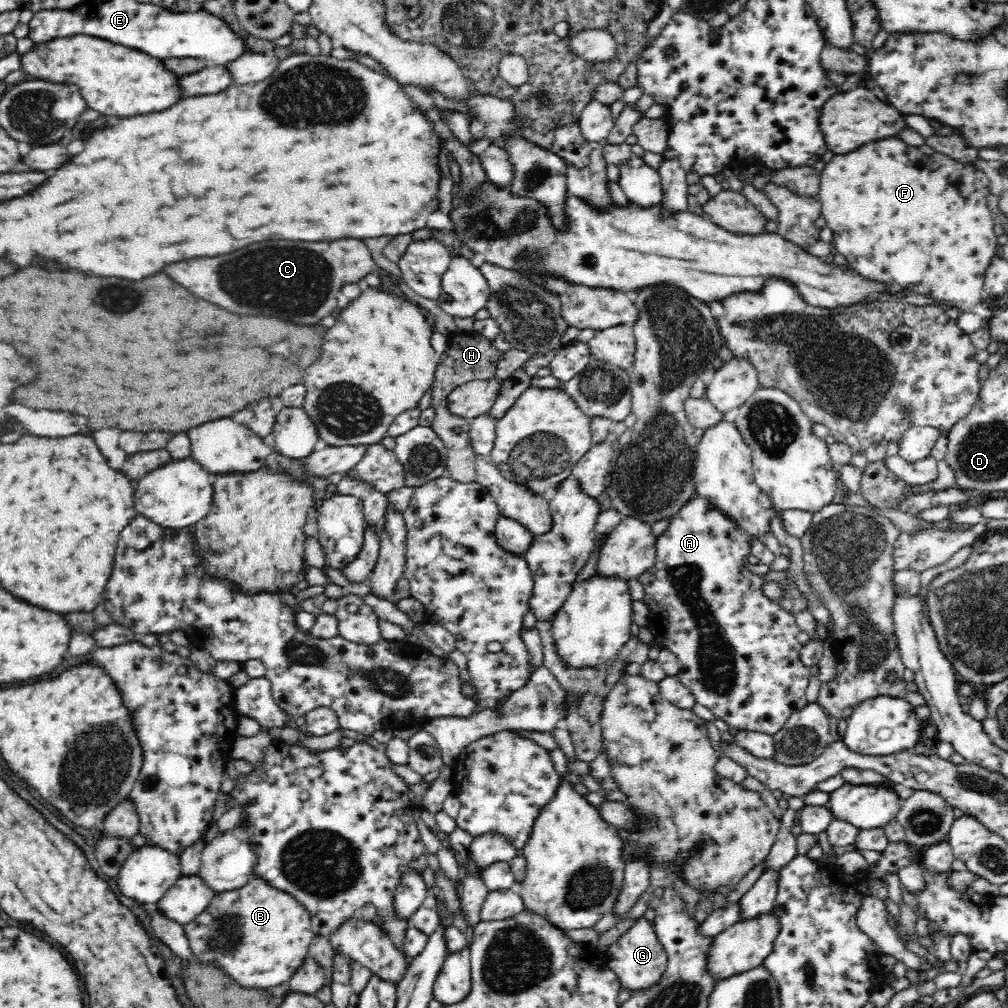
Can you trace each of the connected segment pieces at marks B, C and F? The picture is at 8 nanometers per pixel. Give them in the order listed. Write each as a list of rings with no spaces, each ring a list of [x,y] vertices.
[[[256,876],[252,880],[249,880],[248,884],[245,884],[243,888],[218,893],[212,898],[210,904],[204,909],[204,912],[201,912],[194,920],[192,920],[192,922],[185,924],[183,927],[184,932],[186,933],[186,938],[188,939],[188,944],[190,945],[190,949],[192,949],[192,953],[194,953],[194,958],[196,960],[204,964],[212,965],[212,967],[218,967],[220,971],[224,971],[224,974],[236,981],[240,987],[250,990],[270,990],[271,987],[275,987],[290,979],[293,974],[296,974],[296,971],[308,958],[309,946],[315,938],[315,933],[312,932],[310,913],[304,908],[304,905],[300,904],[300,902],[298,902],[292,895],[273,888],[266,881]]]
[[[266,240],[214,258],[190,258],[168,264],[164,272],[196,296],[210,300],[228,312],[248,316],[276,316],[294,324],[316,324],[338,304],[344,282],[361,282],[368,272],[381,268],[360,240],[292,242]]]
[[[886,138],[886,140],[878,140],[872,144],[866,144],[864,148],[844,154],[844,156],[834,156],[829,164],[820,173],[820,192],[818,192],[817,200],[821,205],[821,214],[824,220],[828,222],[828,228],[834,232],[834,242],[836,242],[836,250],[848,260],[848,264],[864,278],[868,280],[876,280],[876,282],[884,282],[884,284],[898,284],[898,286],[909,286],[912,292],[936,298],[932,304],[938,304],[947,308],[948,306],[956,307],[960,312],[970,311],[973,306],[984,302],[983,286],[985,284],[985,274],[992,264],[992,259],[996,257],[996,234],[992,231],[996,219],[990,214],[988,206],[986,206],[986,196],[990,193],[990,184],[986,174],[982,170],[966,167],[960,162],[955,162],[952,158],[935,152],[928,146],[908,146],[898,138]]]

